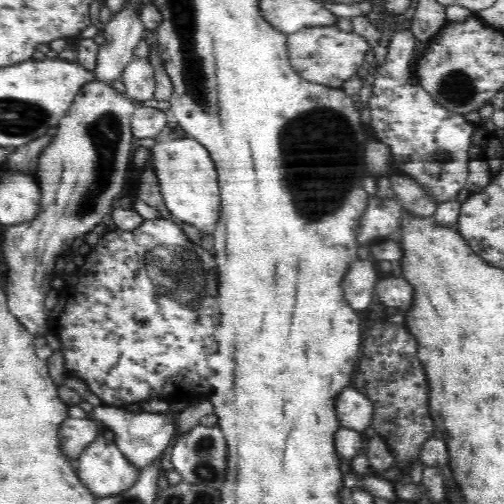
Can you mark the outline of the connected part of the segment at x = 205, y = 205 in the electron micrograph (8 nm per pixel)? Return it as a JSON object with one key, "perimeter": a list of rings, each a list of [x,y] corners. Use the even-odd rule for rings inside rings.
{"perimeter":[[[194,137],[166,138],[153,147],[162,195],[169,212],[203,233],[212,233],[220,220],[220,188],[216,161]]]}

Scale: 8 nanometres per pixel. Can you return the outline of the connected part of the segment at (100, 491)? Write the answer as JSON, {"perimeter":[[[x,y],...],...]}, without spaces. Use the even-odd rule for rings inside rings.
{"perimeter":[[[96,437],[74,461],[79,479],[98,497],[114,496],[126,492],[140,480],[140,467],[123,453],[115,442]]]}

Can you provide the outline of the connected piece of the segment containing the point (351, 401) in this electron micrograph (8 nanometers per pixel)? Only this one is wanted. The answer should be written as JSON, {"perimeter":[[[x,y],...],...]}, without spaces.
{"perimeter":[[[346,387],[339,395],[336,412],[341,425],[363,434],[369,432],[373,419],[373,406],[365,395],[354,387]]]}

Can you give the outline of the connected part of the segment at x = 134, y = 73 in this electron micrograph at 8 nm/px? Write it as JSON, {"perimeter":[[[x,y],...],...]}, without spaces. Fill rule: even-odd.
{"perimeter":[[[133,58],[119,74],[126,94],[140,102],[154,98],[154,71],[147,58]]]}

